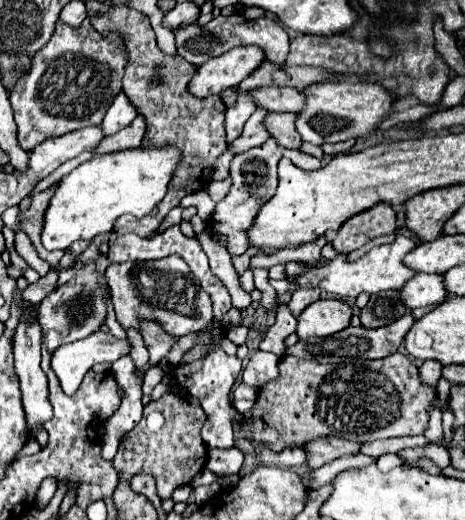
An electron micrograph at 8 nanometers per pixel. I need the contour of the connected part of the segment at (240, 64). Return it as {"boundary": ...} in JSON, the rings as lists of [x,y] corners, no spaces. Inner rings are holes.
{"boundary":[[[254,46],[232,48],[230,52],[198,66],[196,76],[190,82],[190,92],[198,98],[220,94],[226,88],[238,86],[262,62],[266,62],[266,58],[262,56],[262,48]]]}

